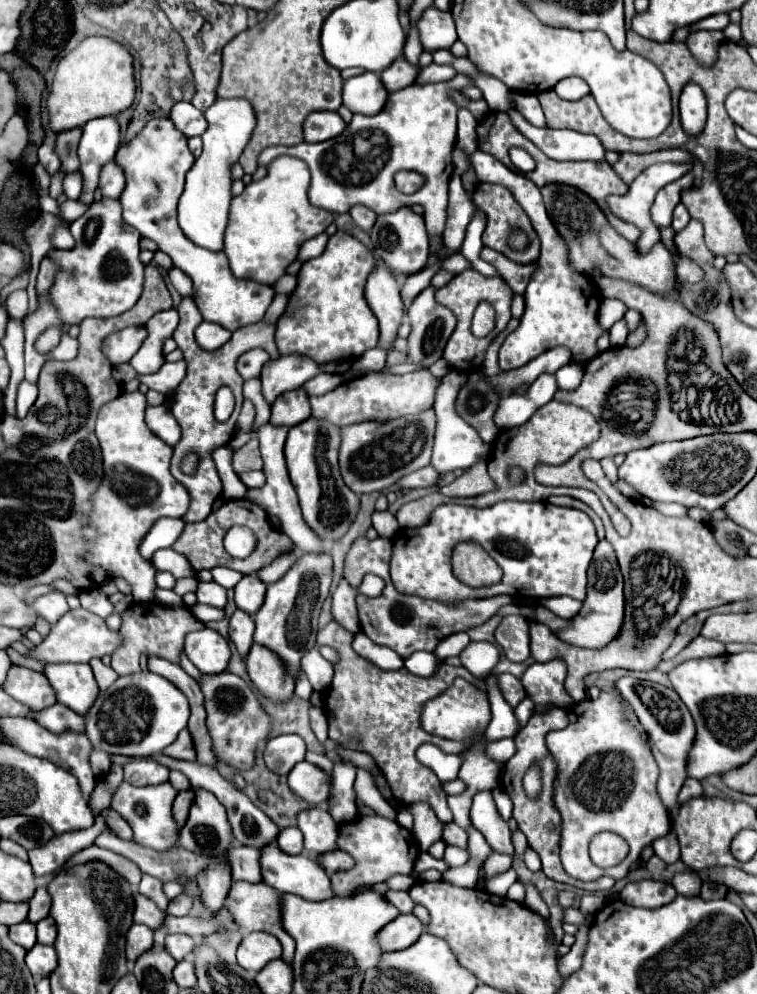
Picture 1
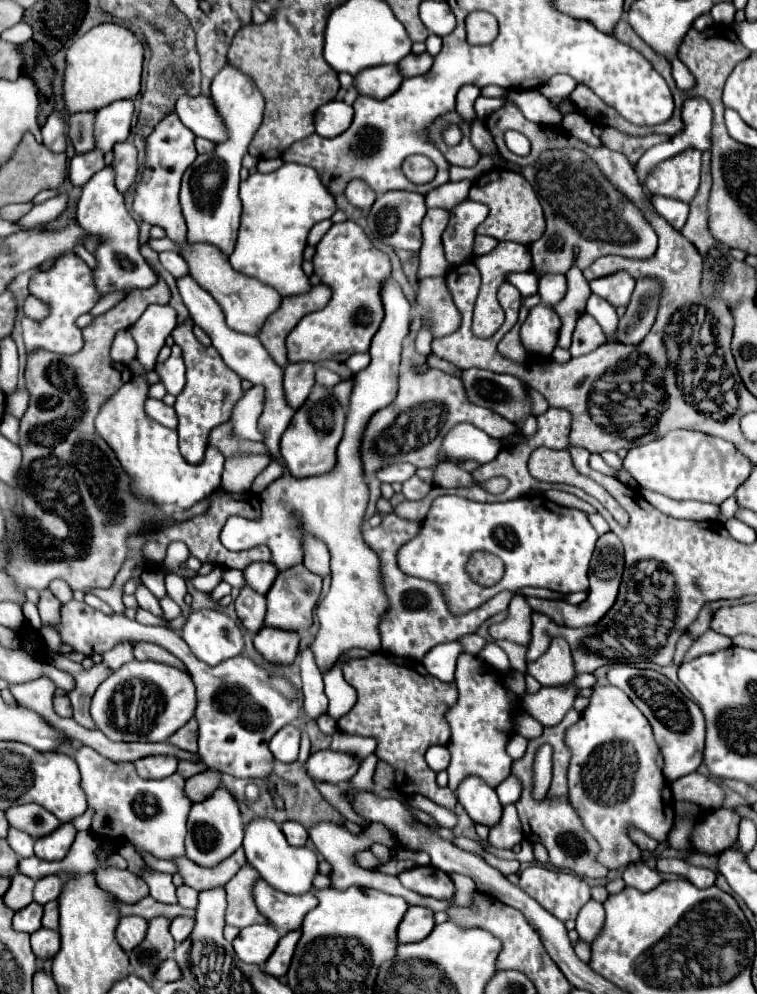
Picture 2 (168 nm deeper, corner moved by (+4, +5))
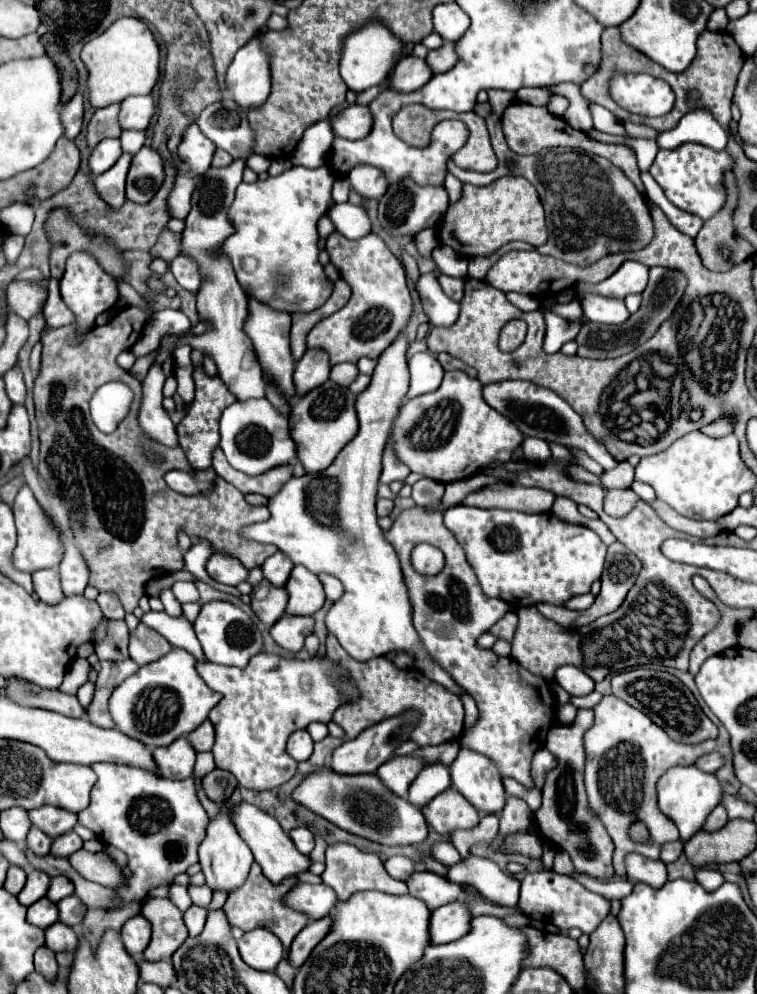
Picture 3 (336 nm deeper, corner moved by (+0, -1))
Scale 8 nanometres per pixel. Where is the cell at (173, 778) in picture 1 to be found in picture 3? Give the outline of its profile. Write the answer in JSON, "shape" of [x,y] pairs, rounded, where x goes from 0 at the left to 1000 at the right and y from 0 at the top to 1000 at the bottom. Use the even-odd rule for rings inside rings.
{"shape":[[[266,757],[266,759],[260,759],[260,767],[258,767],[258,773],[255,773],[255,783],[268,783],[281,773],[284,773],[281,759],[279,757]]]}

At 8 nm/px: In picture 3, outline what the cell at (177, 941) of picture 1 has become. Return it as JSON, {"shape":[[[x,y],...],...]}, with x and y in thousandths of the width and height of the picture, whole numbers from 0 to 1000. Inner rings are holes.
{"shape":[[[252,911],[242,920],[242,928],[244,928],[247,936],[250,936],[250,942],[266,940],[266,936],[271,932],[271,924],[273,924],[273,913],[263,913],[263,911]]]}

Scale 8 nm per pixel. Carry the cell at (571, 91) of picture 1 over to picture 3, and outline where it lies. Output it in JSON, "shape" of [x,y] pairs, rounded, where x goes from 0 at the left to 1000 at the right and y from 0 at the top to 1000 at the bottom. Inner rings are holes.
{"shape":[[[688,89],[686,91],[686,101],[704,107],[723,107],[728,97],[731,97],[728,89]]]}

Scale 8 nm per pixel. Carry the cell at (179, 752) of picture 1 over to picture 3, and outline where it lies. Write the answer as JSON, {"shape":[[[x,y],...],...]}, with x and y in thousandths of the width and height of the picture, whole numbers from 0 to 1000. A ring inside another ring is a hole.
{"shape":[[[271,724],[260,734],[255,734],[247,744],[252,746],[252,751],[258,753],[258,757],[273,757],[281,751],[281,728],[276,724]]]}

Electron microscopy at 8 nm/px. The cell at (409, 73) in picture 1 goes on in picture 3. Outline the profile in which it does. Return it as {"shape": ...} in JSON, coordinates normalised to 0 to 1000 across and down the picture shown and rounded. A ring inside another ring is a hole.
{"shape":[[[585,44],[580,50],[572,50],[564,54],[561,58],[564,66],[569,68],[572,74],[580,74],[580,72],[590,72],[593,68],[598,68],[598,64],[604,62],[604,56],[598,52],[598,44]]]}

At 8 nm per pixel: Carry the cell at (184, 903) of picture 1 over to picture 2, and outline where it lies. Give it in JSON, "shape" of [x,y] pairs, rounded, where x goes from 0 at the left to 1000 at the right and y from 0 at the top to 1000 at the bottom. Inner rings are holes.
{"shape":[[[244,889],[234,893],[234,903],[236,903],[236,911],[242,911],[242,913],[258,913],[260,911],[260,895],[255,895]]]}

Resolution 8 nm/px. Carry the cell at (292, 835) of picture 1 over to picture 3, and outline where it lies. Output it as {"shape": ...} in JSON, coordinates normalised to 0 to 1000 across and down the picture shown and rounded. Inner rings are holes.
{"shape":[[[390,833],[382,837],[387,849],[392,851],[392,855],[398,859],[411,859],[413,855],[413,839],[406,835],[406,833]]]}

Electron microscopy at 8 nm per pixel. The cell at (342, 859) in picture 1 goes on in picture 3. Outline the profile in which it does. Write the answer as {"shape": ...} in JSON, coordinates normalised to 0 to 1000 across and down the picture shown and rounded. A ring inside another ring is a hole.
{"shape":[[[517,861],[506,867],[506,871],[509,871],[511,879],[524,885],[535,885],[535,883],[540,883],[540,879],[546,879],[546,865],[535,863],[535,861]]]}

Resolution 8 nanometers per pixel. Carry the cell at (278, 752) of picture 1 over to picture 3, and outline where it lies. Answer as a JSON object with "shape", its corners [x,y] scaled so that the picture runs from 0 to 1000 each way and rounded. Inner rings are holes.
{"shape":[[[392,734],[379,744],[379,759],[390,767],[403,767],[413,757],[413,744],[406,738],[406,734]]]}

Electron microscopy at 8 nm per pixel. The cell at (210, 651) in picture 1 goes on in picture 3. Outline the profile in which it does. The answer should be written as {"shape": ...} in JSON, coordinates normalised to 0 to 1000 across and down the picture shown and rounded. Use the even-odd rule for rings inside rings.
{"shape":[[[273,606],[266,610],[266,616],[258,624],[258,636],[266,646],[268,658],[276,666],[281,668],[295,668],[295,670],[324,670],[332,660],[345,656],[347,642],[339,632],[339,626],[332,624],[321,614],[308,610],[305,606]]]}

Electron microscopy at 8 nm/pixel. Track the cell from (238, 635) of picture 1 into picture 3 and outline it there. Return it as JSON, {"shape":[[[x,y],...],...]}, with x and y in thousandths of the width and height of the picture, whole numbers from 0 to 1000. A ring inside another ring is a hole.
{"shape":[[[345,584],[329,600],[332,600],[332,614],[347,628],[361,630],[374,620],[374,614],[379,610],[376,592],[366,592],[358,590],[358,586]]]}

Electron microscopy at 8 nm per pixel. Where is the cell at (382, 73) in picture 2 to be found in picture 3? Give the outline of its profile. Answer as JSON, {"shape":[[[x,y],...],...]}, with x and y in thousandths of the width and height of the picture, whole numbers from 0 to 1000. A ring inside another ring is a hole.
{"shape":[[[538,56],[532,60],[527,60],[519,68],[519,72],[514,74],[514,91],[524,91],[530,95],[540,95],[546,91],[554,91],[572,74],[567,74],[567,68],[561,66],[561,62],[551,56]]]}

